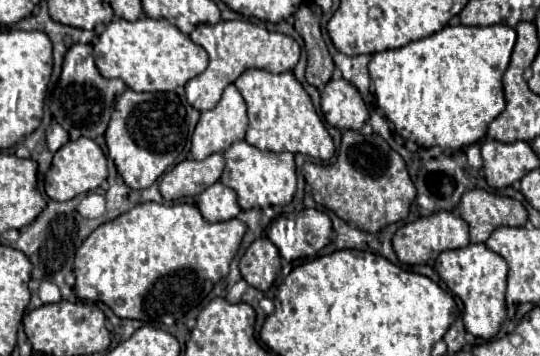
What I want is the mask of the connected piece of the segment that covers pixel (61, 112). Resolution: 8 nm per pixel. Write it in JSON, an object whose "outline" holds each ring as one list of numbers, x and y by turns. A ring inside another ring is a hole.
{"outline":[[76,43,64,55,62,75,52,93,48,107,54,115,54,119,68,131,72,141,76,141,78,137,96,139,96,137,104,135,108,121,110,121,110,113,114,109,114,101,118,99,118,95,122,95,124,89,126,89,126,85,122,79,104,79,98,73,98,69,94,65,92,45]]}

